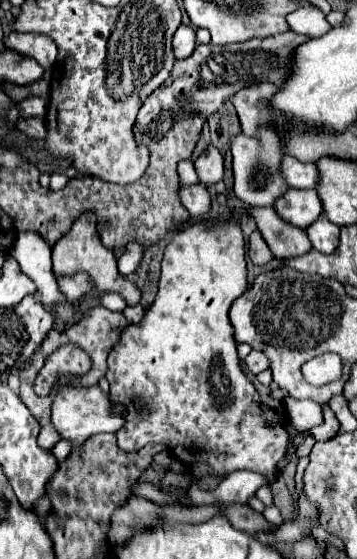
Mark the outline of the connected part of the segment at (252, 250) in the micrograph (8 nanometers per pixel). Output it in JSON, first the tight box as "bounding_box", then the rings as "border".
{"bounding_box":[249,231,273,265],"border":[[[253,231],[251,237],[249,237],[249,259],[255,265],[265,265],[265,263],[269,263],[273,259],[273,253],[269,251],[269,247],[263,241],[259,231]]]}

